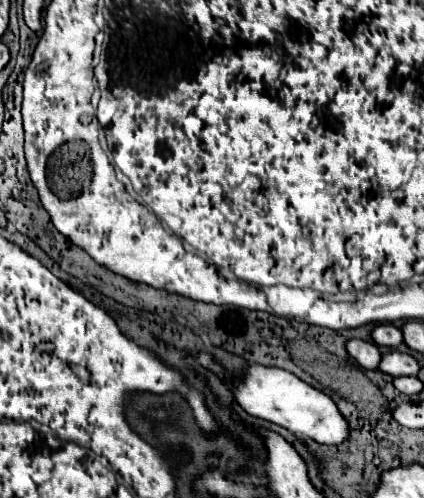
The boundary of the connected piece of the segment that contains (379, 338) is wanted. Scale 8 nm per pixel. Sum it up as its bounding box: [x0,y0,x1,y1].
[372,325,404,347]

